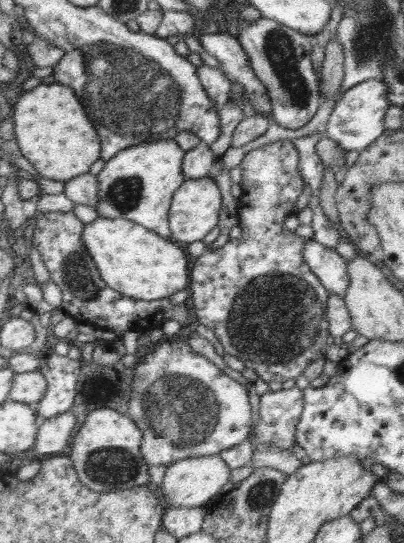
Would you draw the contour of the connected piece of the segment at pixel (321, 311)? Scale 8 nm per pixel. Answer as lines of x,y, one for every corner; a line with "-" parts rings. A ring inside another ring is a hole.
279,140
275,142
272,147
265,146
264,148
253,149
243,157
240,163
242,170
240,186
243,193
238,199
238,226
241,227
242,233
239,238
230,238
229,242
226,242
221,248
213,248
209,249
209,251
205,250
203,255
197,257
194,263
194,270
189,274
189,278
191,278
191,282
188,284
189,290
191,290
189,295
193,300
193,318
196,323
204,324
209,330
213,331
218,342
222,344
225,353
236,356
247,368
254,369
255,374
267,383
283,383
290,378
296,380
297,376
302,374
311,362
315,362
319,357
325,356
325,350
331,341
328,329
328,318
326,317
326,308
328,307
330,292
324,288
320,280
311,272
309,265
305,262
303,249
304,244
306,244
306,238
283,228
283,220
292,213
296,214
295,203
304,191
304,180
298,169
299,159
298,150
292,143
292,140

